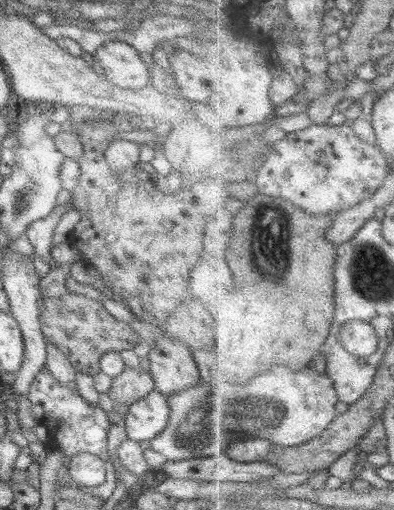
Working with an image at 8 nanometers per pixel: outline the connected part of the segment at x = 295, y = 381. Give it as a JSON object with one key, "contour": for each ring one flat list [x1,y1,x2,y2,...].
{"contour":[[311,366,303,367,303,370,298,370,293,372,291,368,273,368,271,372,259,376,257,382,257,388,235,388,235,384,211,384,211,382,200,382,197,386,192,386,187,390,180,390,180,392,174,392,166,397,167,404,170,409,170,420,168,425,162,432,157,435,153,440,150,440,150,448,159,452,165,456,168,461,180,461,180,460,191,460,191,457,208,457,215,456,219,452,223,452,223,456,228,455,228,448,231,446,233,441,237,439,244,439,245,437,263,437,271,439,277,445,293,446,293,445,302,445,303,443,313,440,315,437,320,437,332,423,338,418,339,410,337,410,337,404,341,396,338,391,338,387,335,384,335,381,330,377,326,372,321,374,317,372,316,369,313,369]]}

